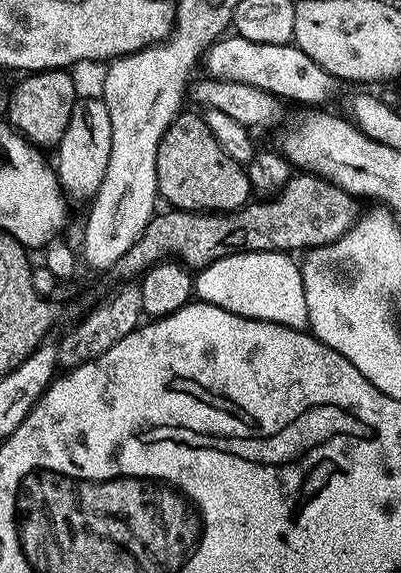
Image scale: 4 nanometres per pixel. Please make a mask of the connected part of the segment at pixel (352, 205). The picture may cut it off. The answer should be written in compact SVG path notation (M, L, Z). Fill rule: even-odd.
M308 172L294 173L276 200L258 202L261 202L258 206L246 204L229 213L166 209L166 214L158 213L149 221L145 235L121 258L119 271L125 280L133 280L170 256L180 260L186 267L200 268L210 266L214 260L224 258L230 251L298 252L306 248L330 246L344 236L359 217L358 199L334 182Z

